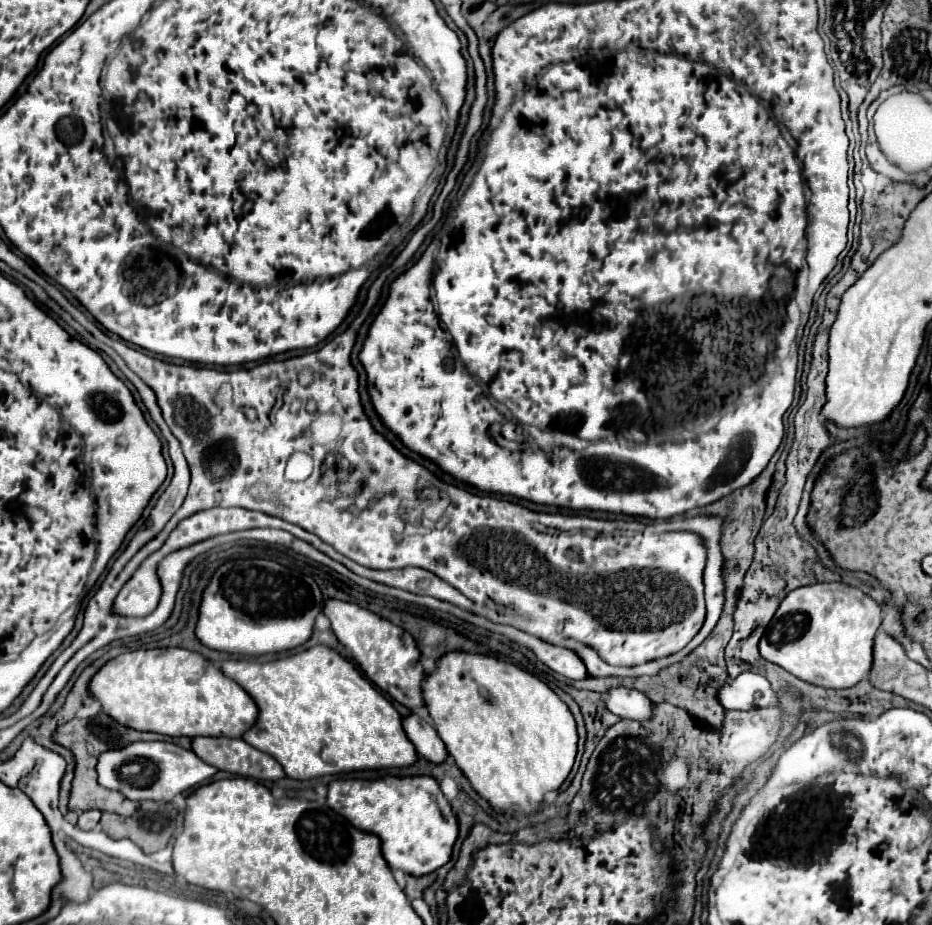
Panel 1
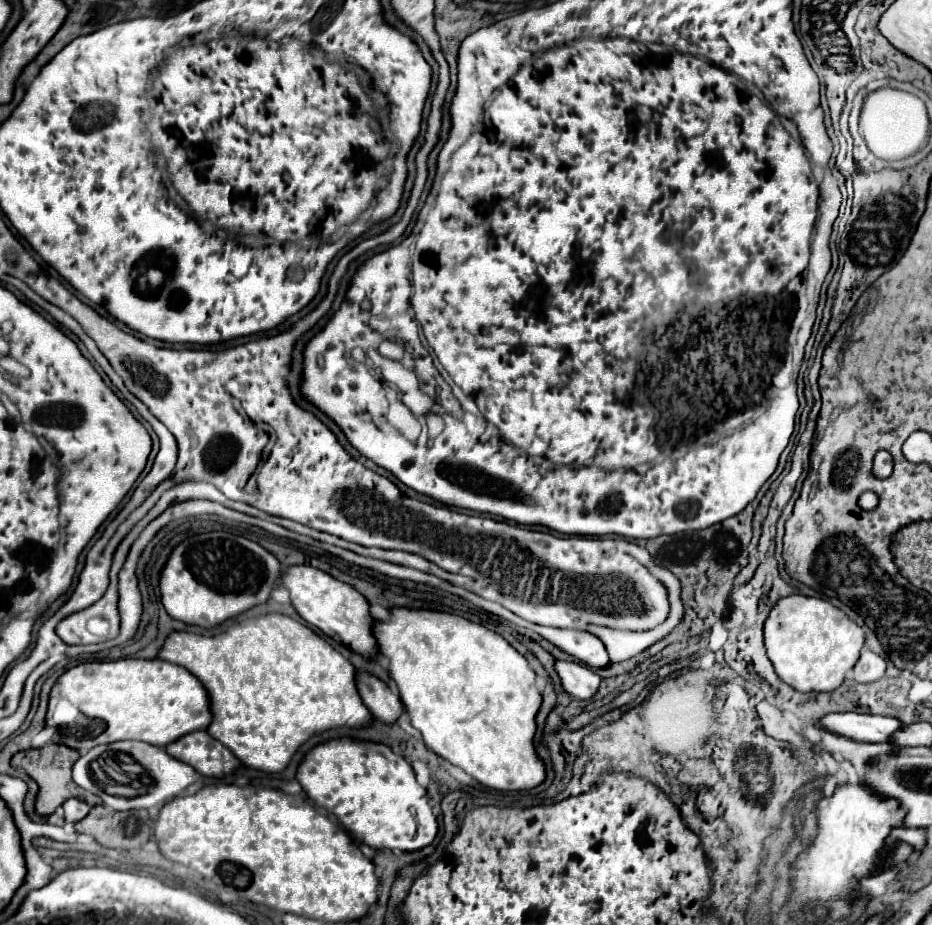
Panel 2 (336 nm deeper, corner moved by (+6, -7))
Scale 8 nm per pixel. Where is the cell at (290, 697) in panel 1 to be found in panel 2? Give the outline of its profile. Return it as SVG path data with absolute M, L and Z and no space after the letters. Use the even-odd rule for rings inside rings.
M266 613L230 625L220 635L200 635L190 631L172 631L158 651L158 657L188 669L208 691L212 721L208 733L228 747L240 763L266 771L282 771L296 749L314 733L332 727L364 727L372 721L356 691L356 669L326 639L310 627L282 613Z

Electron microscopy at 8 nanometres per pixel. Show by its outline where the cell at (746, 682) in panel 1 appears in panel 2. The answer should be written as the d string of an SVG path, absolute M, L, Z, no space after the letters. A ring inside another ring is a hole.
M830 713L822 717L820 723L824 729L832 733L868 743L888 741L900 727L904 727L904 723L900 723L894 717L860 715L860 713Z

